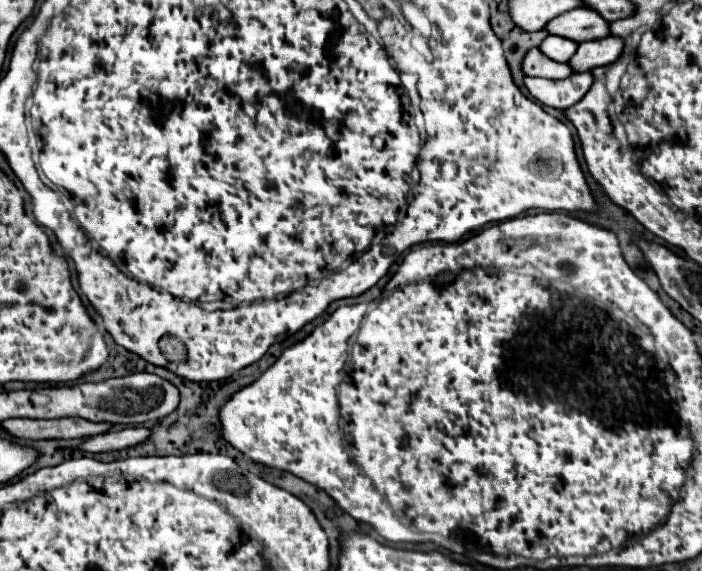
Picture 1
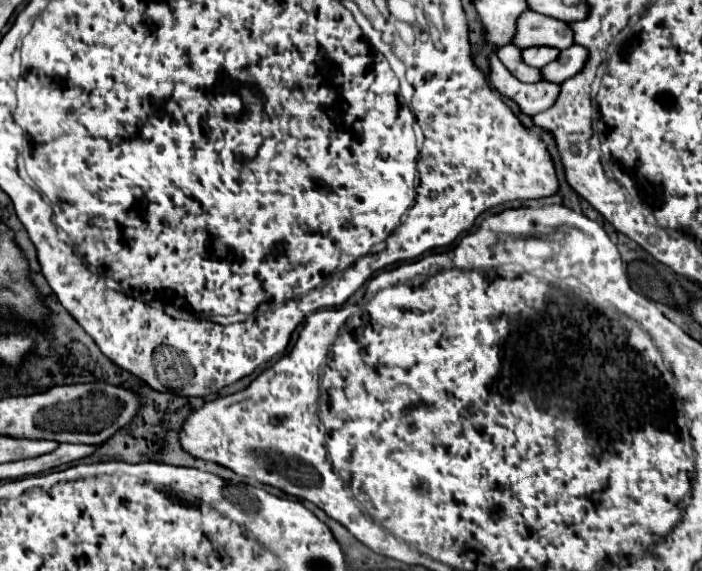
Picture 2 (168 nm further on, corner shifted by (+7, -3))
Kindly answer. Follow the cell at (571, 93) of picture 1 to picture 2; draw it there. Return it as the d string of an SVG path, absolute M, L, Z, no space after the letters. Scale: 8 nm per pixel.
M492 53L488 55L488 63L490 63L490 81L492 85L508 99L516 101L520 111L524 115L536 115L544 109L548 109L554 101L556 95L560 93L560 85L556 83L520 83L518 79L512 79L512 73L500 63L500 59Z

